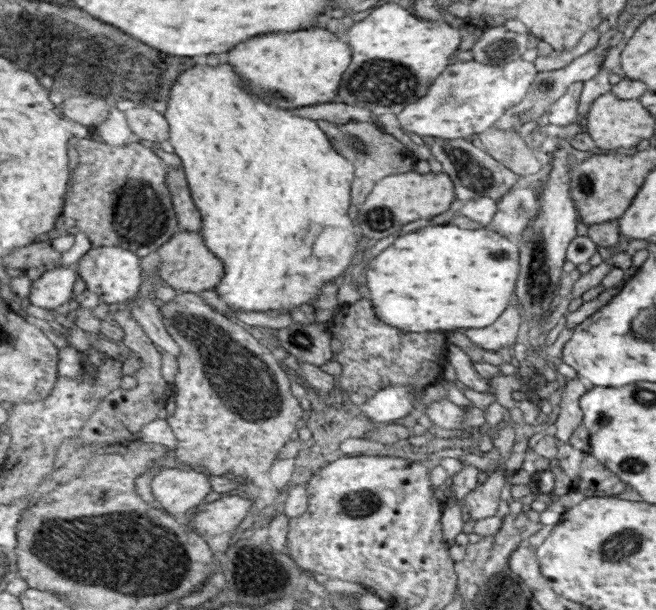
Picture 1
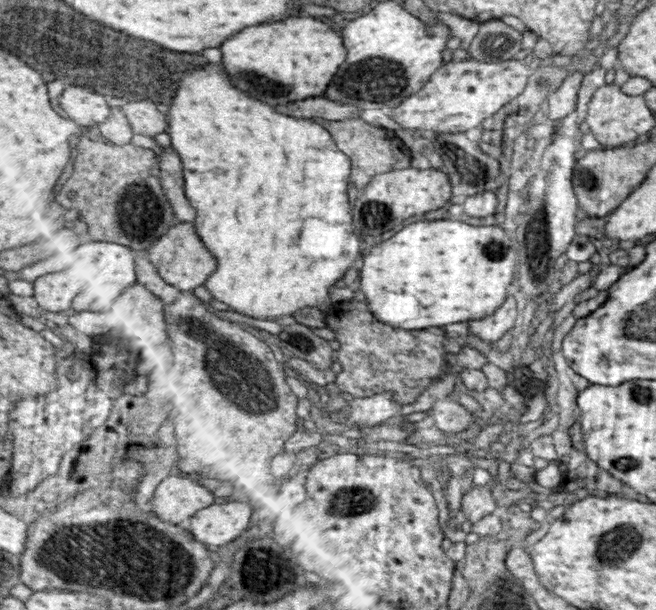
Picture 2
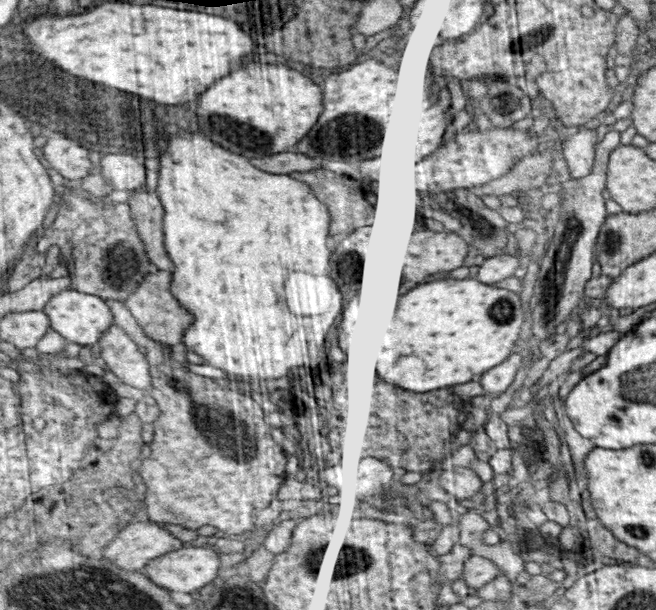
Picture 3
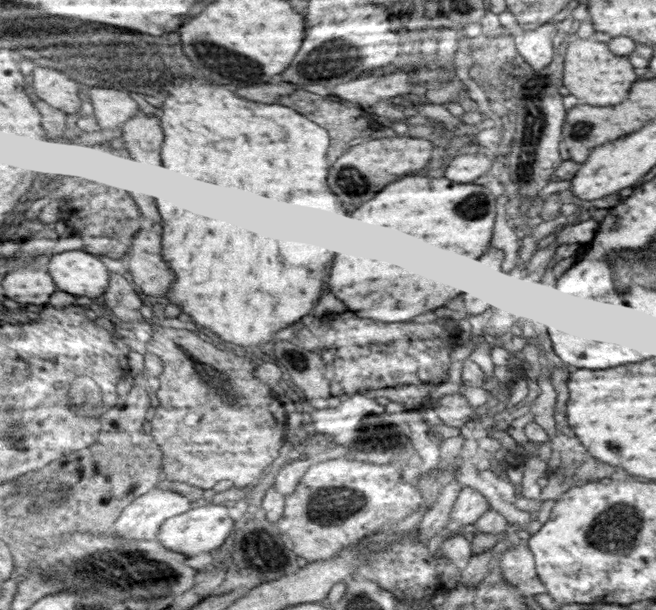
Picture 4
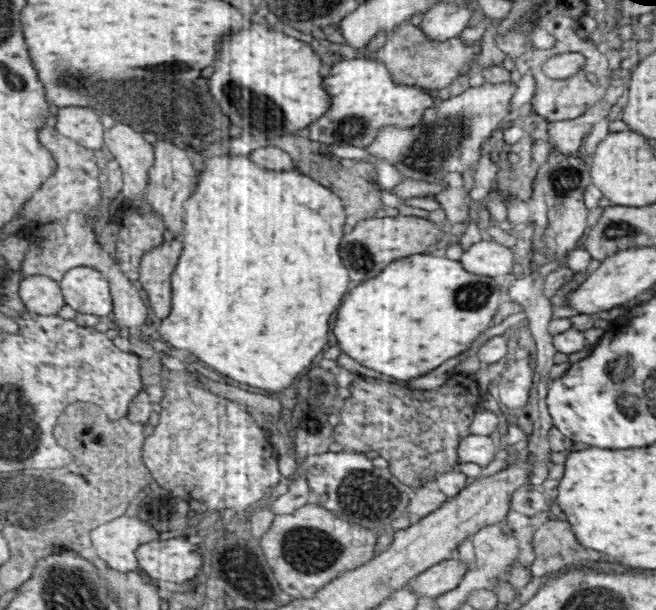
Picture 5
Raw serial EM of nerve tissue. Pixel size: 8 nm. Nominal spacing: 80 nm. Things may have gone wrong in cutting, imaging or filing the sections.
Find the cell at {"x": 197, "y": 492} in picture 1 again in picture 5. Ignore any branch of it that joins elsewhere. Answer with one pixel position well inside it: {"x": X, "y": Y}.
{"x": 117, "y": 542}

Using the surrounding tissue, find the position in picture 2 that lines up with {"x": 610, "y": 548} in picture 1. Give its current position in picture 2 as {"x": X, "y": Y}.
{"x": 606, "y": 543}

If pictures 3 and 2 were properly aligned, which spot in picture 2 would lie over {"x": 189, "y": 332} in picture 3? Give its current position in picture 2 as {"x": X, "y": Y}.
{"x": 206, "y": 279}

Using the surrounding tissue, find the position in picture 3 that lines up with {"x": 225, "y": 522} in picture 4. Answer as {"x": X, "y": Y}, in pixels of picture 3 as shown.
{"x": 210, "y": 569}

